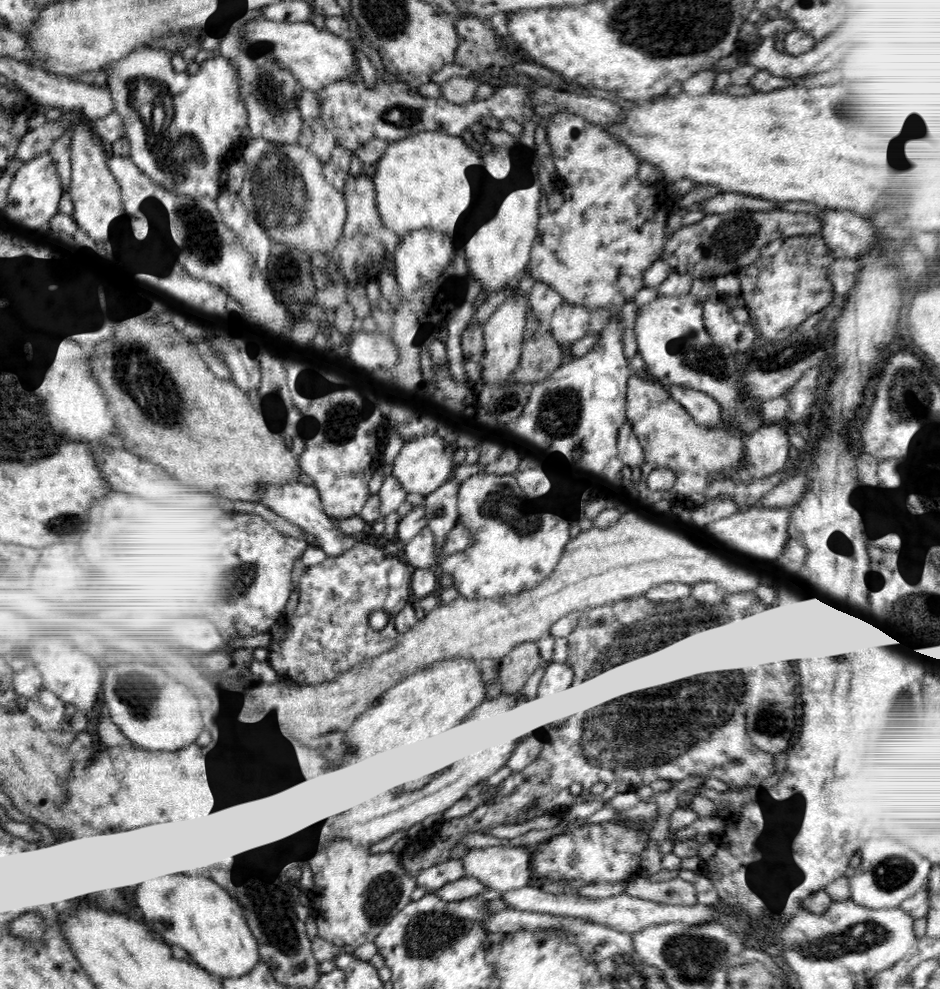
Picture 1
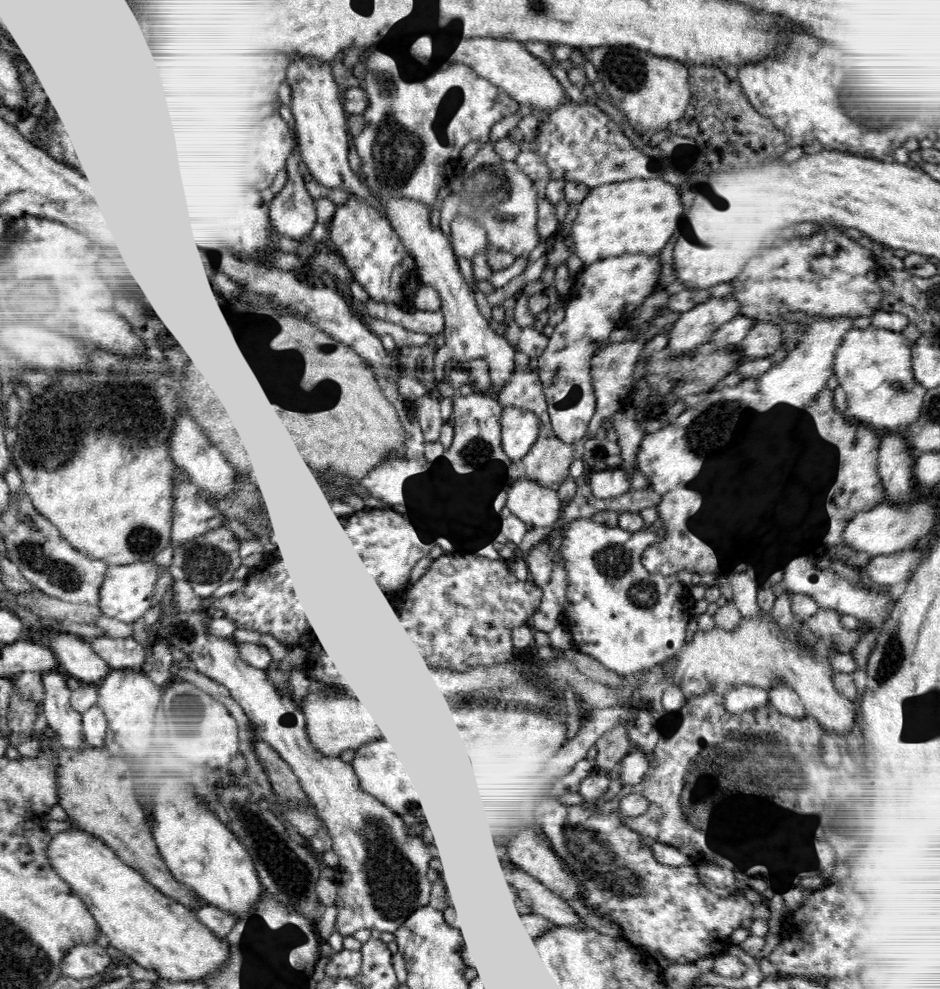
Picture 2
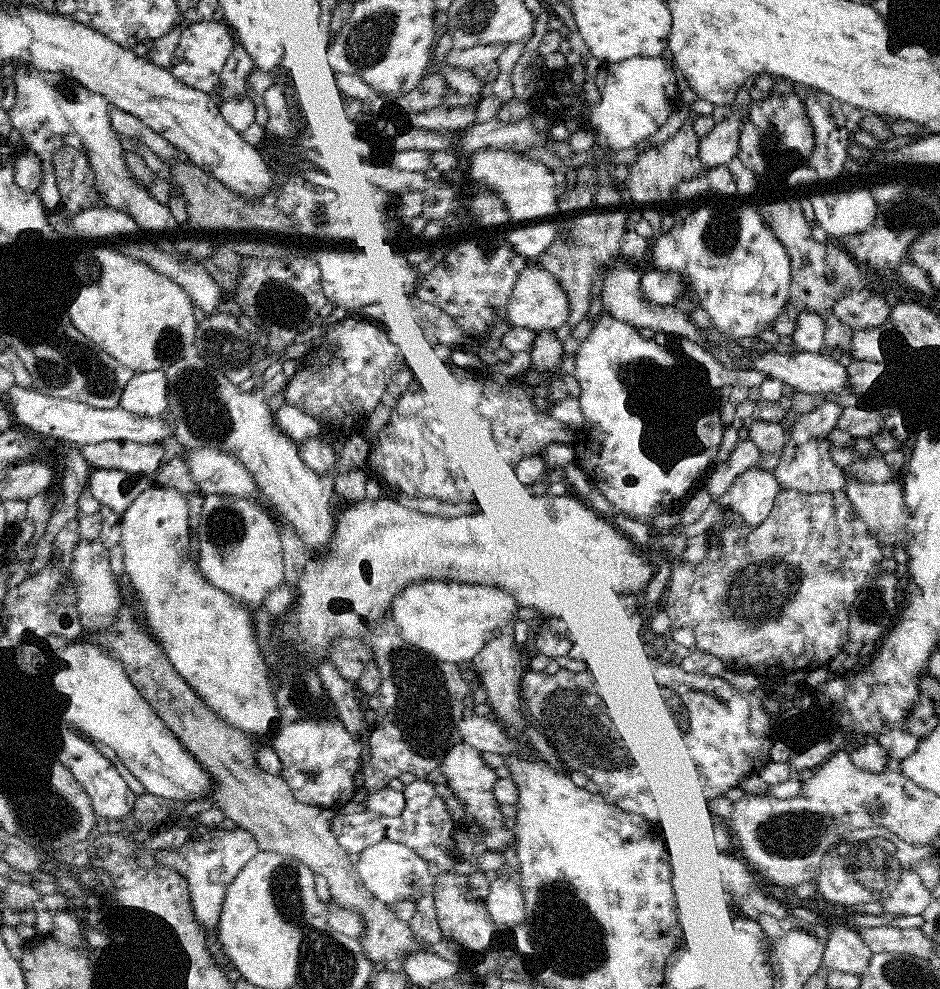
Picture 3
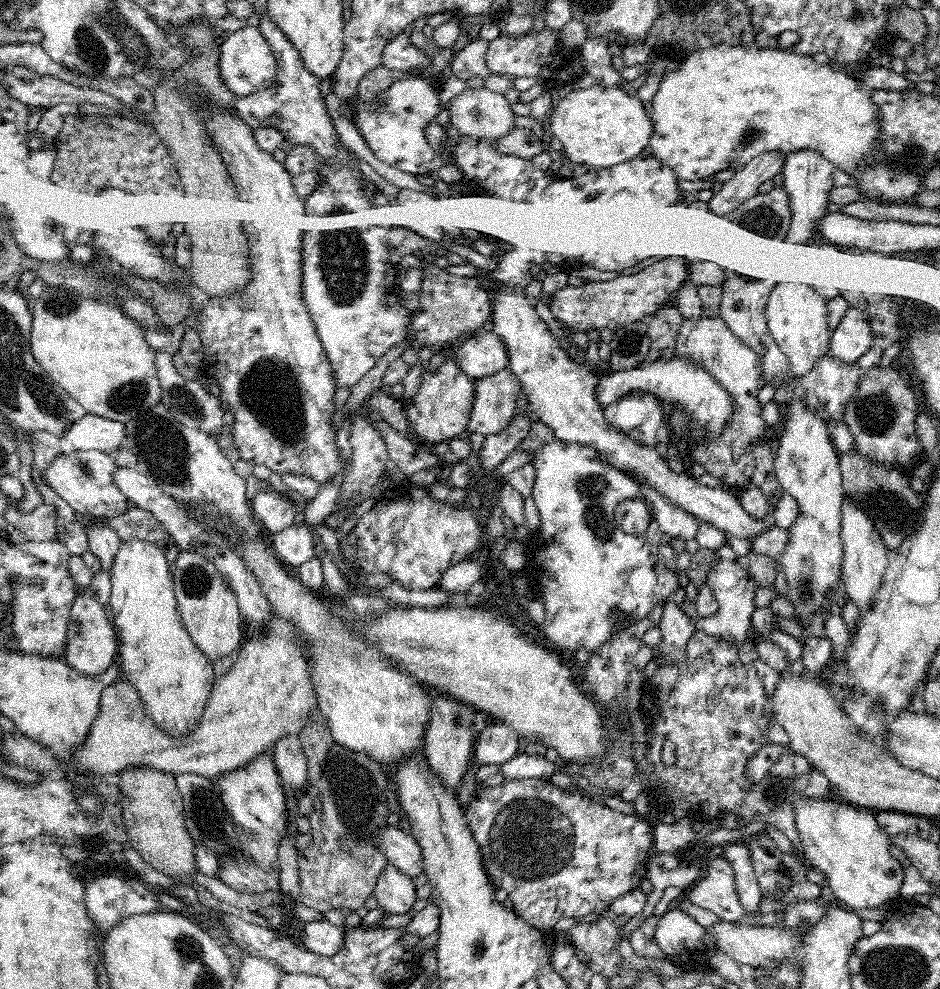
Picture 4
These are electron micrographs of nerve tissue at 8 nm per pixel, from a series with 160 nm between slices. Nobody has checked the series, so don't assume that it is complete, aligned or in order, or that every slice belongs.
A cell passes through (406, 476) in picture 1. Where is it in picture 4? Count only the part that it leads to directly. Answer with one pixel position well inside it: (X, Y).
(497, 395)

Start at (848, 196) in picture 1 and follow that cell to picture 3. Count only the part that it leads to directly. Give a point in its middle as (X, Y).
(739, 17)

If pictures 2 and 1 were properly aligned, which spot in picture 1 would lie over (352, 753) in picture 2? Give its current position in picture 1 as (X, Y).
(324, 735)

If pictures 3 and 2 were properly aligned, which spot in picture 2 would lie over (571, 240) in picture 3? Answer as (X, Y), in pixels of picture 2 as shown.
(539, 446)

